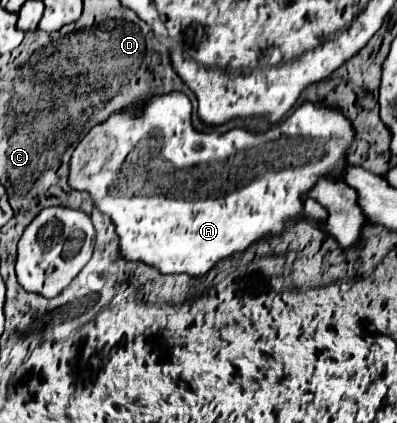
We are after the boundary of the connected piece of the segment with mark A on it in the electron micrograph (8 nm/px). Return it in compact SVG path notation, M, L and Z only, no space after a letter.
M170 92L170 94L164 94L164 96L156 94L156 96L148 96L146 100L140 100L136 104L124 106L120 112L114 112L108 120L96 124L94 130L90 130L80 140L80 144L76 146L76 150L70 158L68 184L70 184L70 188L74 188L78 192L88 192L92 196L94 206L104 216L108 216L112 220L112 224L116 226L118 254L120 254L122 260L144 262L144 264L156 268L162 274L180 274L182 272L182 274L200 278L200 276L208 274L220 260L248 250L258 240L278 236L292 224L298 224L298 222L310 222L310 224L316 224L316 226L324 224L326 214L328 214L326 208L320 206L314 198L302 200L302 196L308 194L320 178L344 180L344 174L346 174L346 168L348 168L346 158L348 158L348 150L350 150L354 138L356 138L356 132L354 132L352 120L346 118L342 108L338 108L338 106L318 106L318 104L312 104L310 100L306 100L284 122L274 124L264 132L252 132L252 130L246 130L246 128L232 128L224 134L218 134L218 132L200 132L192 126L192 102L186 94L182 94L182 92Z

